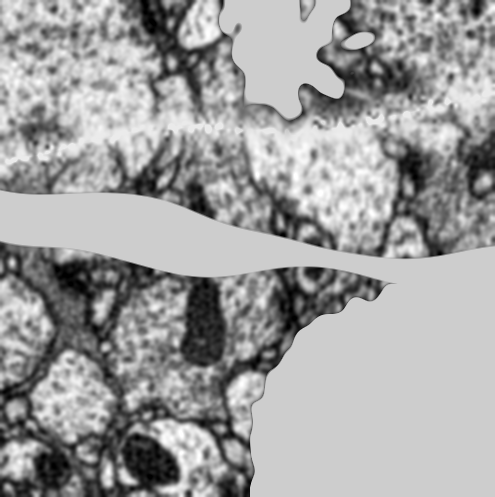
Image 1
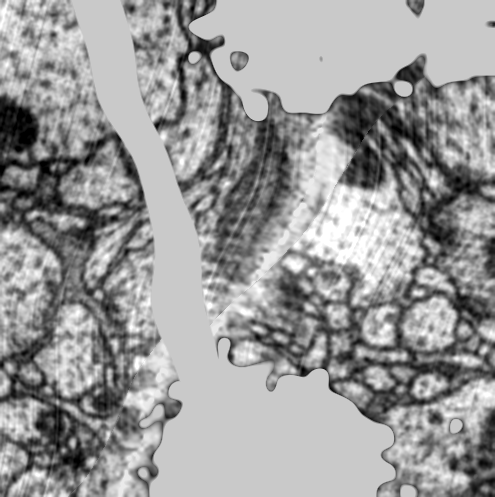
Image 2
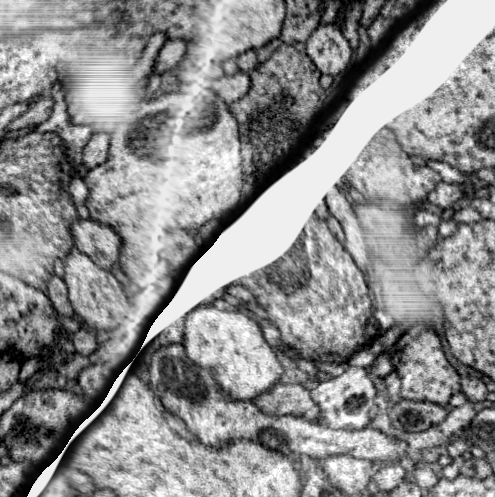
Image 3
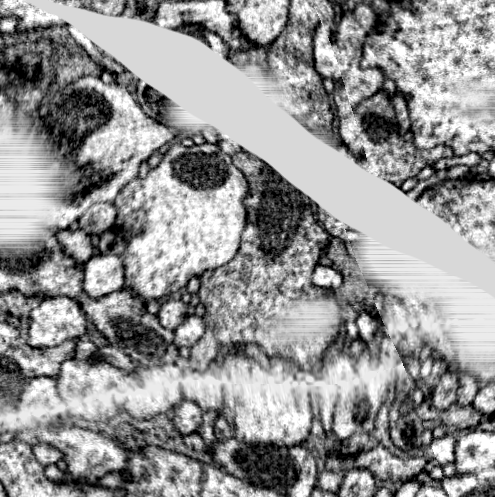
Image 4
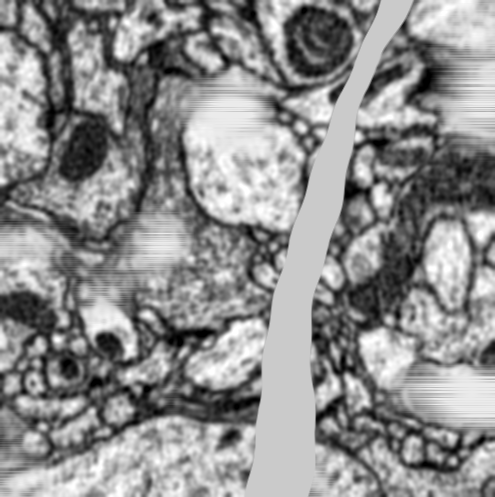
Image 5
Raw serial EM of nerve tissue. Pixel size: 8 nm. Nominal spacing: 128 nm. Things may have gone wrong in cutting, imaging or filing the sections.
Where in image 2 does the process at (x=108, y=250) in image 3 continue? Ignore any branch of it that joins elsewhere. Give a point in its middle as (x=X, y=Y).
(x=428, y=280)

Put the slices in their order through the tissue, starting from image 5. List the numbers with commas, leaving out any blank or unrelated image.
5, 4, 3, 2, 1

